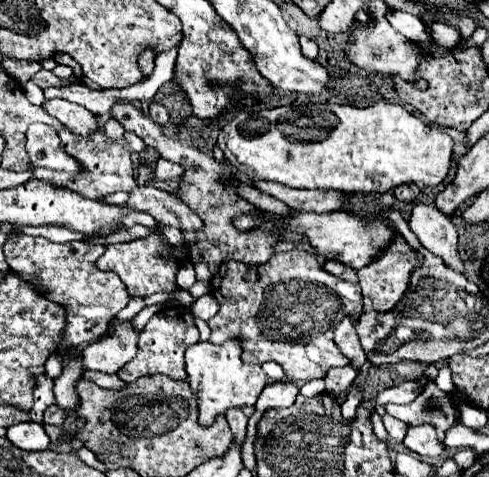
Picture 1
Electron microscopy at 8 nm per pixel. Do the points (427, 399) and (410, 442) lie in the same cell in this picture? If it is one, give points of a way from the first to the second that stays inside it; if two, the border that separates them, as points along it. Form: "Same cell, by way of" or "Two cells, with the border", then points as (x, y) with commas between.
Two cells, with the border (408, 428), (423, 426), (426, 424), (430, 425), (432, 428), (434, 428), (434, 432), (436, 432), (440, 444), (443, 445)

